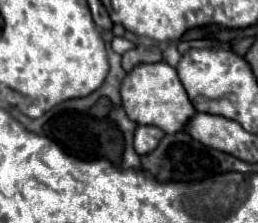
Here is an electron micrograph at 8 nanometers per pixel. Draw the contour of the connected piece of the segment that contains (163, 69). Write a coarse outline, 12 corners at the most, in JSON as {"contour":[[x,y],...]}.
{"contour":[[165,61],[135,65],[121,83],[139,125],[181,131],[195,113]]}

